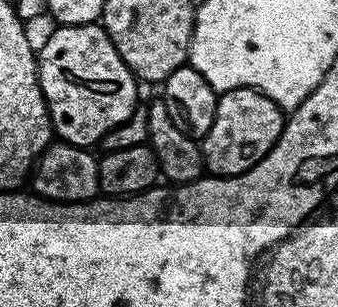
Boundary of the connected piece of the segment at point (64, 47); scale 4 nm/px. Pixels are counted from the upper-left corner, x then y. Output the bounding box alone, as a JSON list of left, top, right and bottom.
[36,23,140,149]

